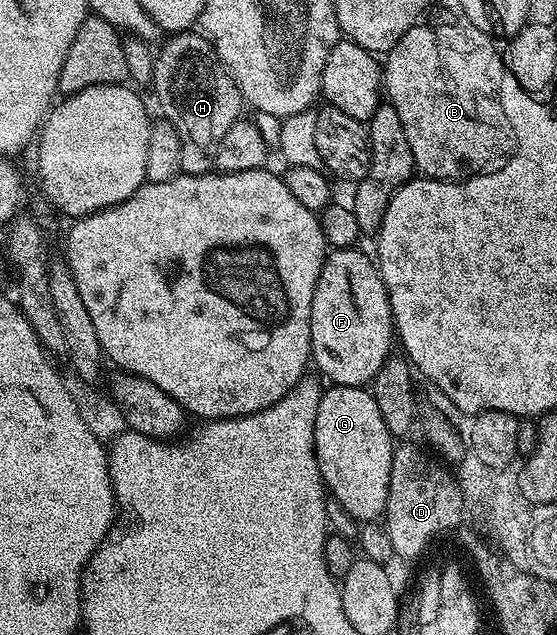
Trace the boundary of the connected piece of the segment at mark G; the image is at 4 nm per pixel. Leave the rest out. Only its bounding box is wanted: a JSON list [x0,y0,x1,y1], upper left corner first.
[315,385,395,524]

